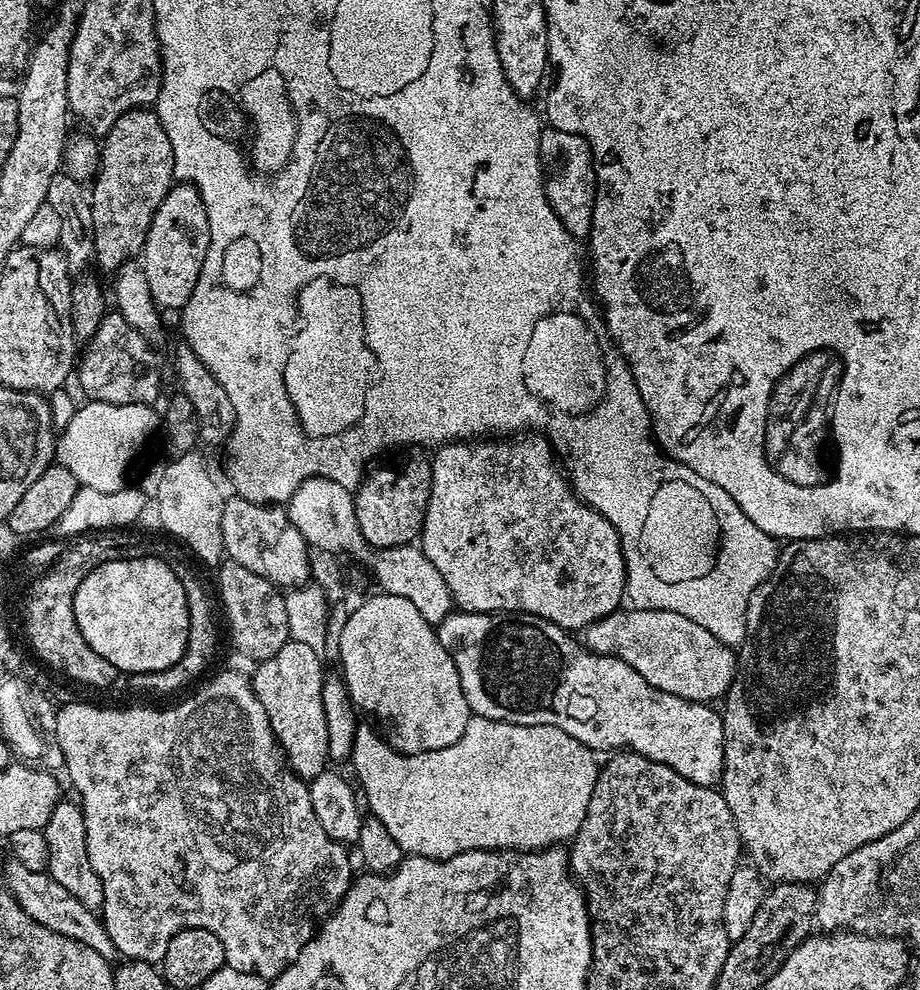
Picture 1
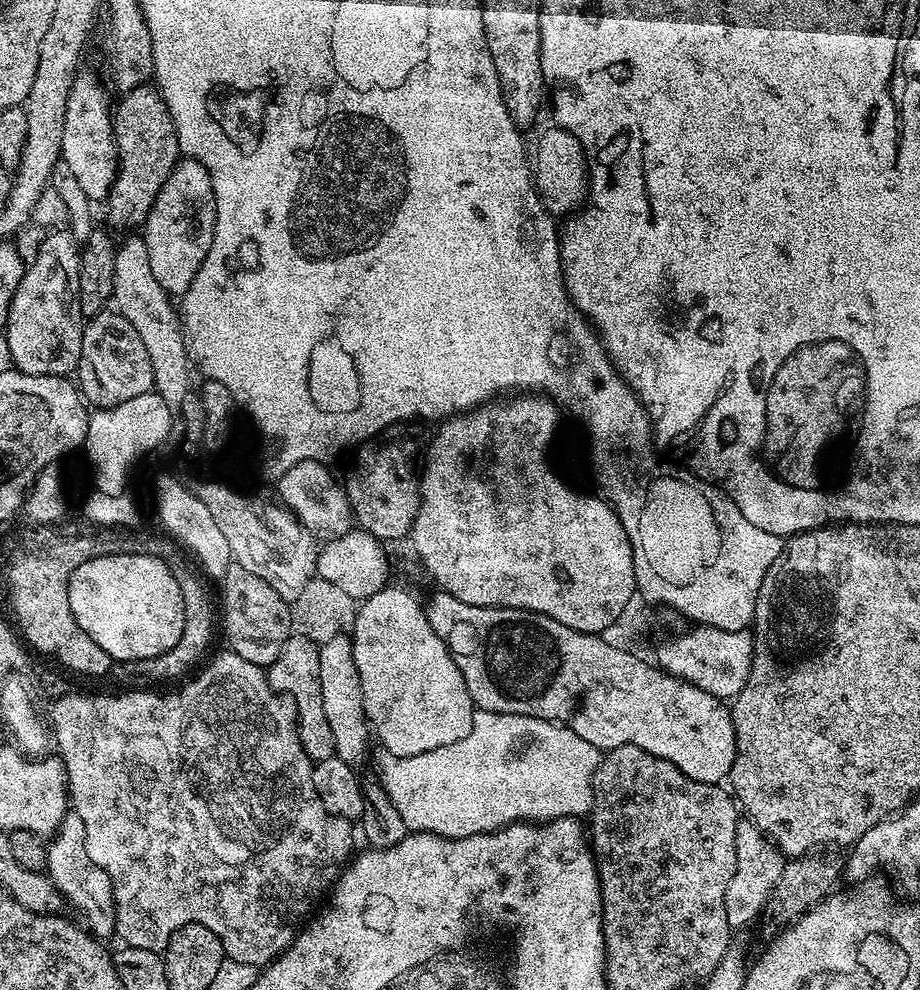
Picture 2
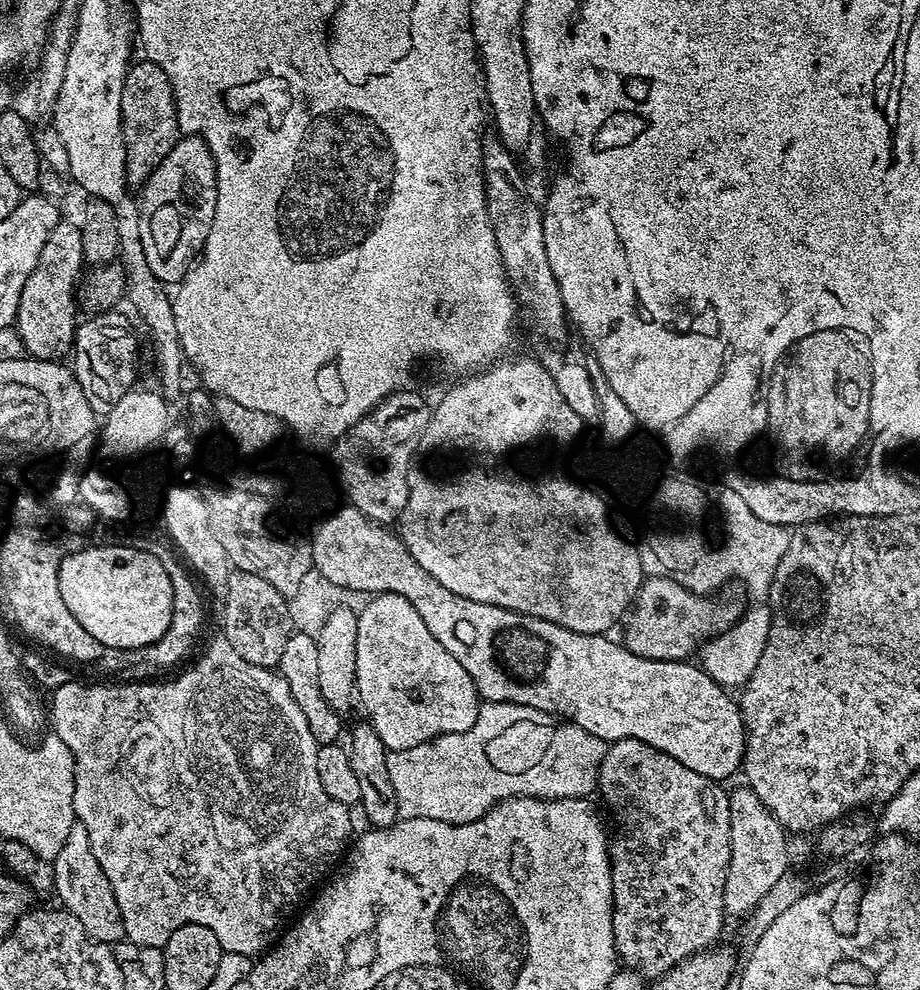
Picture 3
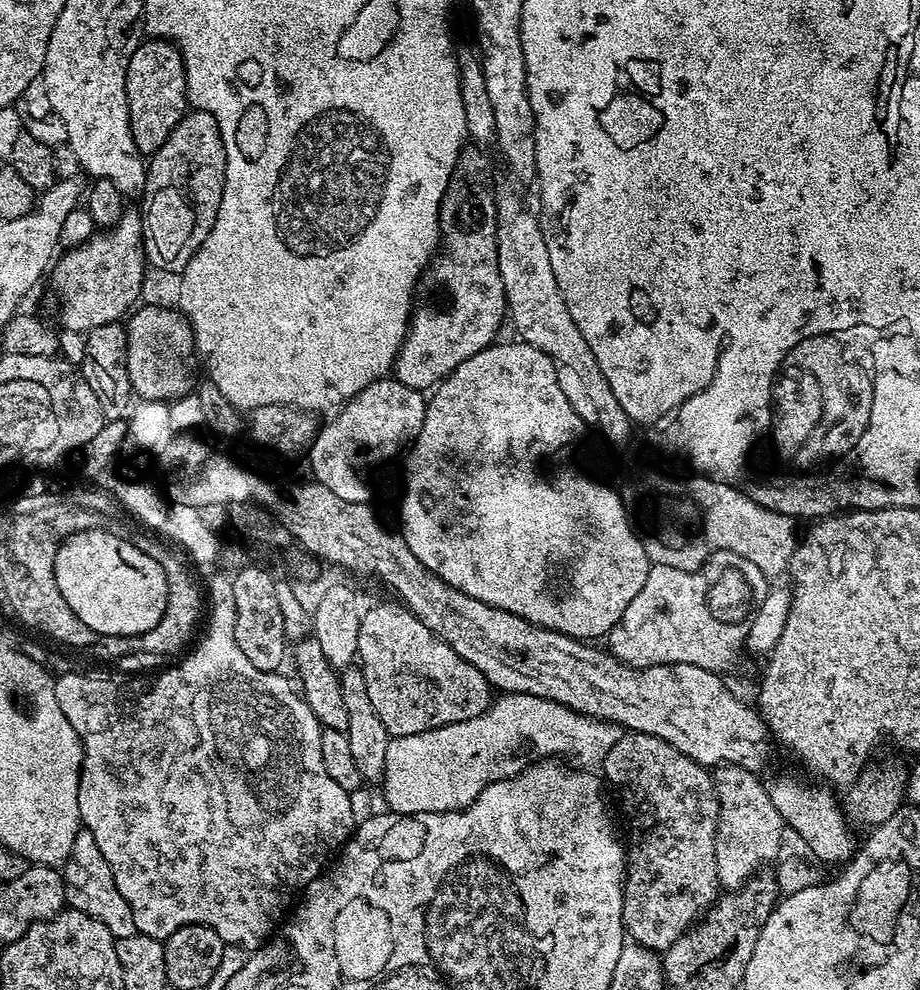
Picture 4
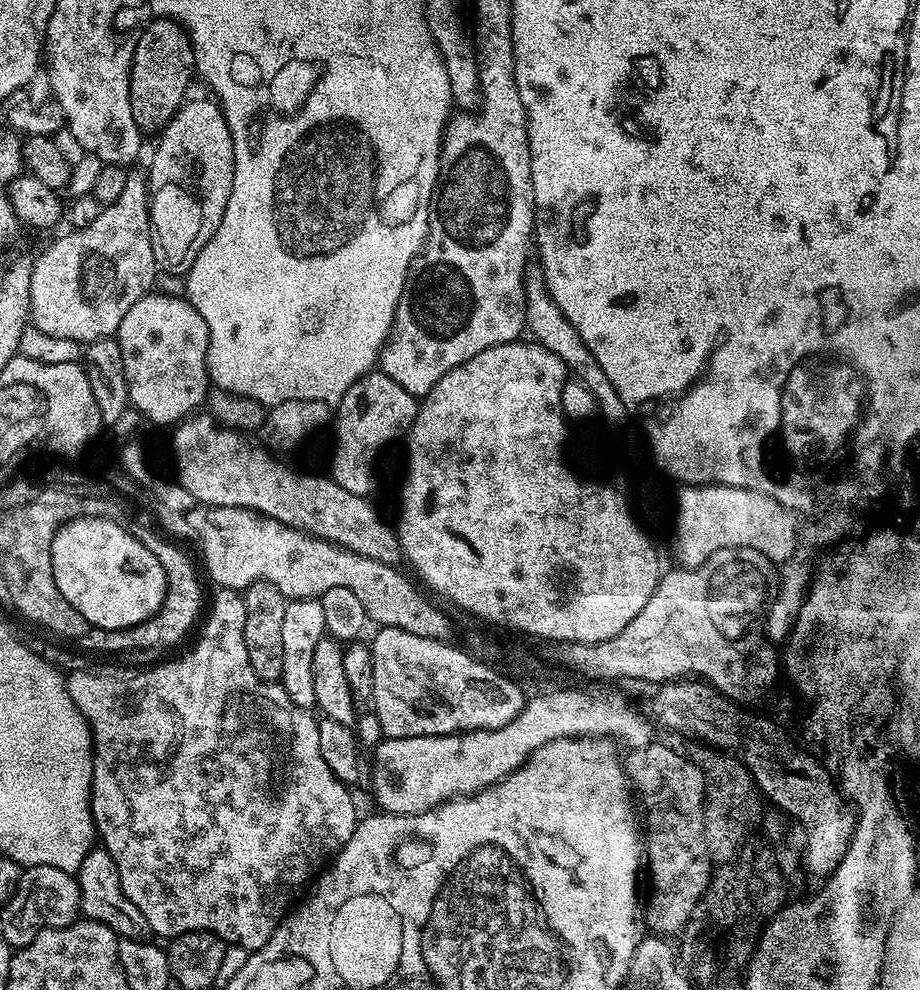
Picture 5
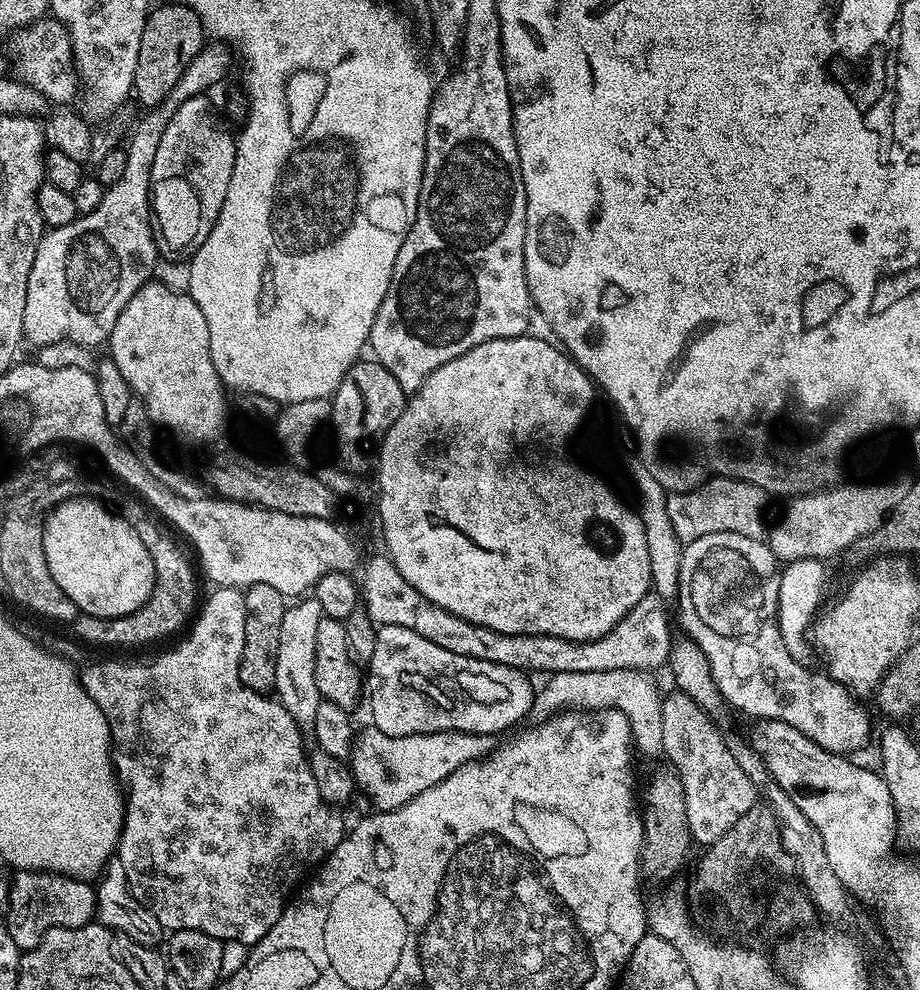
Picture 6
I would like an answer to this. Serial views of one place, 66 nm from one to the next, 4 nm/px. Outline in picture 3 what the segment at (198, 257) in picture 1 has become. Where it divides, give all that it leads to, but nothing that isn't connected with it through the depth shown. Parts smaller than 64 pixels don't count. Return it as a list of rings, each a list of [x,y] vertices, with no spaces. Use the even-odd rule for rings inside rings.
[[[199,135],[177,139],[176,145],[152,173],[147,184],[148,189],[144,192],[144,200],[148,203],[146,236],[151,247],[156,247],[156,252],[152,250],[148,253],[150,268],[159,281],[175,285],[184,279],[194,261],[203,253],[204,243],[212,229],[216,213],[216,158]]]

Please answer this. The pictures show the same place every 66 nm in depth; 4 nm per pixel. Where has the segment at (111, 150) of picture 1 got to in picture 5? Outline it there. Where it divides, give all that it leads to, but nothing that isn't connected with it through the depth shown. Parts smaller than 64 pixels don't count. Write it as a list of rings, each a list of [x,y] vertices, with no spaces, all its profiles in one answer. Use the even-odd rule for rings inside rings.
[[[167,18],[153,19],[153,24],[140,32],[140,41],[137,42],[137,49],[134,50],[132,64],[132,81],[130,82],[130,110],[133,111],[133,120],[144,134],[159,133],[174,118],[174,114],[185,103],[186,96],[183,92],[187,90],[188,83],[194,80],[194,50],[192,49],[192,39],[188,37],[184,30],[184,25],[176,23]]]

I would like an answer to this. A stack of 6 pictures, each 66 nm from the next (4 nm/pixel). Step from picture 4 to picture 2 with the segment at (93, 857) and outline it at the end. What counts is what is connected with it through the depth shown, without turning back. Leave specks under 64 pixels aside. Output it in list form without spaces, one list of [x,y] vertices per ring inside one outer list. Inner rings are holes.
[[[69,810],[62,822],[51,833],[48,845],[48,867],[46,875],[52,881],[65,901],[76,907],[81,916],[83,927],[97,938],[116,936],[116,907],[114,906],[114,890],[106,870],[102,866],[94,866],[90,854],[86,854],[86,826],[82,826],[82,818]]]

